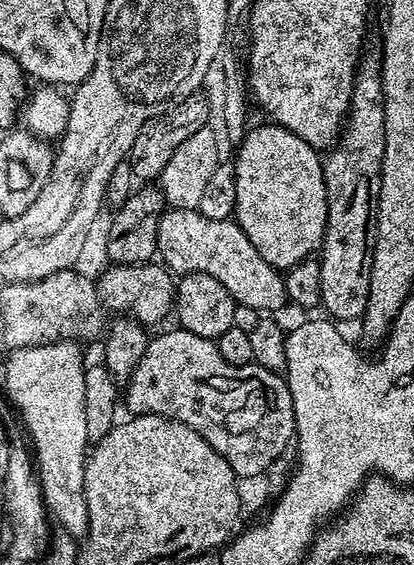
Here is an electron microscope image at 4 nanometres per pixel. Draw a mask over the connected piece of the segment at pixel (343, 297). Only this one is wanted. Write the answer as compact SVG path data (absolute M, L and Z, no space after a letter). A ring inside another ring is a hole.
M377 51L369 52L358 61L350 111L337 144L329 149L322 165L328 218L318 260L321 307L327 308L335 321L357 321L366 313L372 282L372 254L378 233L378 199L384 162L384 94L381 55Z

